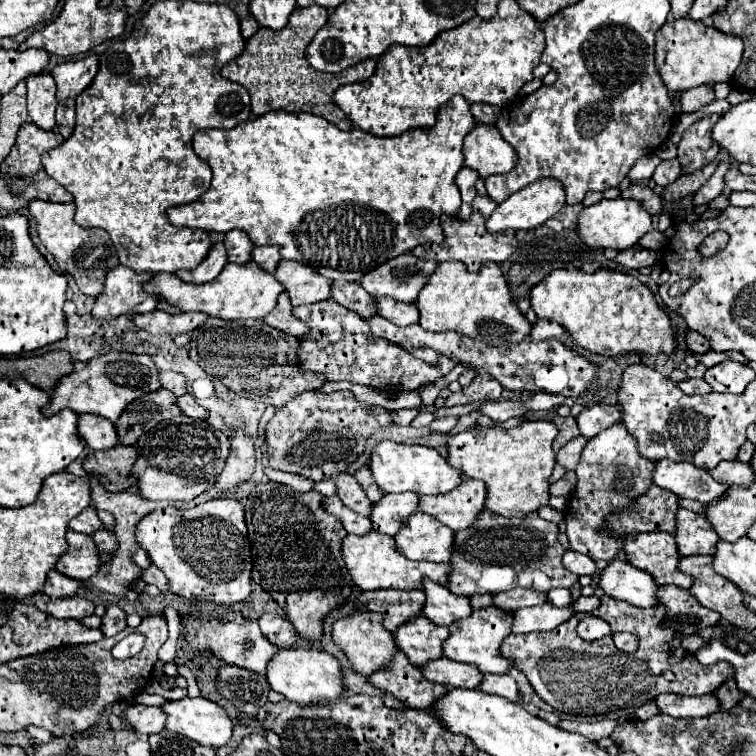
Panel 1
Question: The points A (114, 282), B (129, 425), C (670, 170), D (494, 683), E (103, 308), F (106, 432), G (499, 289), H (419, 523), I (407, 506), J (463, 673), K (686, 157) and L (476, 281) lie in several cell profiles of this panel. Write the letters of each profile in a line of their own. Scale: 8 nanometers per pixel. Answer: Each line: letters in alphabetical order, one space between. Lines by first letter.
A E
B
C
D
F
G L
H
I
J
K

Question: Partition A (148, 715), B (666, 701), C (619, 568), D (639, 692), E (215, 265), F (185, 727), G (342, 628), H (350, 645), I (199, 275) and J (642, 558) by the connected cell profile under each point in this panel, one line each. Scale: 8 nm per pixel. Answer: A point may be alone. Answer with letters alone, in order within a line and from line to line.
A
B
C
D
E I
F
G H
J

